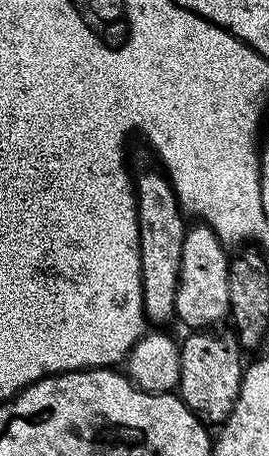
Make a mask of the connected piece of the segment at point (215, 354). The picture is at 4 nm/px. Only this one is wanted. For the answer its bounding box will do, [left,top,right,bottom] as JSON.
[176,329,244,429]

